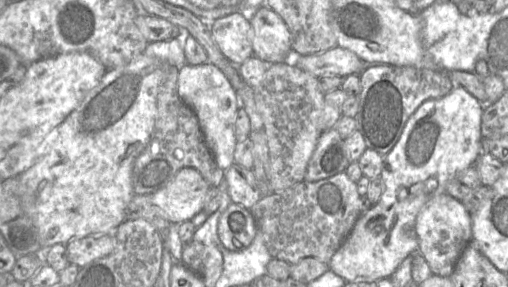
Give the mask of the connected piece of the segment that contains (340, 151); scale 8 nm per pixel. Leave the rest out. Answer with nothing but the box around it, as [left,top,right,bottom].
[304,128,349,182]

